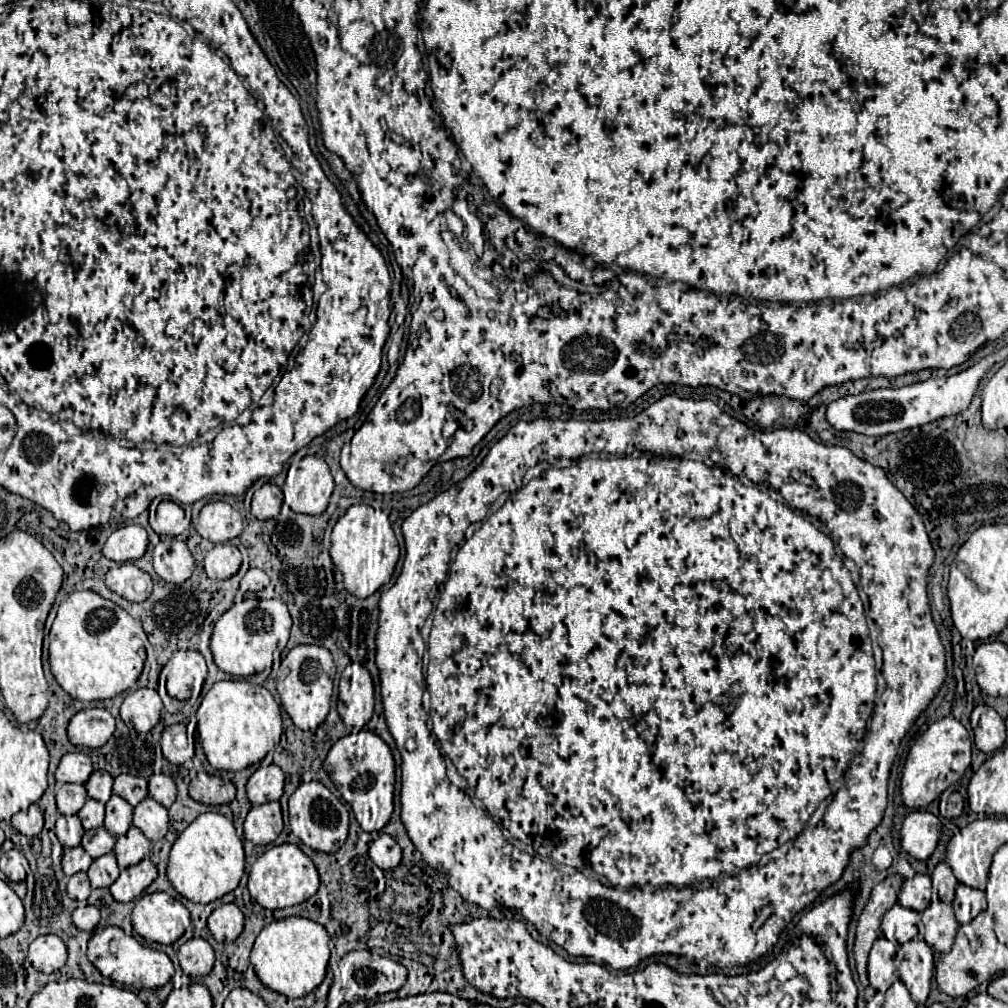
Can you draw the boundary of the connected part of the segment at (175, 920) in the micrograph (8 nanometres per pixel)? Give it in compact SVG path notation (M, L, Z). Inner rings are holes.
M146 893L132 909L132 927L148 943L174 943L190 927L188 909L168 893Z

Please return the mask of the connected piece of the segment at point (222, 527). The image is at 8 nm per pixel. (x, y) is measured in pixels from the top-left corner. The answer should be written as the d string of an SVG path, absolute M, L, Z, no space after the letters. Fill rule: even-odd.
M224 501L206 503L196 523L196 531L212 543L224 543L228 539L234 539L242 533L243 528L242 515Z

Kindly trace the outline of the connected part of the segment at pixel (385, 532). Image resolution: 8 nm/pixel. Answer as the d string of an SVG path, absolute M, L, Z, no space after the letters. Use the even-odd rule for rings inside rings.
M352 505L334 525L330 557L344 577L344 587L356 597L370 597L392 579L396 561L400 557L398 541L388 515L370 505Z

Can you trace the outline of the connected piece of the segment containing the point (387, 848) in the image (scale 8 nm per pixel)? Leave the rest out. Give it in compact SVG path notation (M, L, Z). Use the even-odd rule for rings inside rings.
M380 833L380 837L370 845L370 859L380 869L394 869L402 859L402 849L394 837Z

